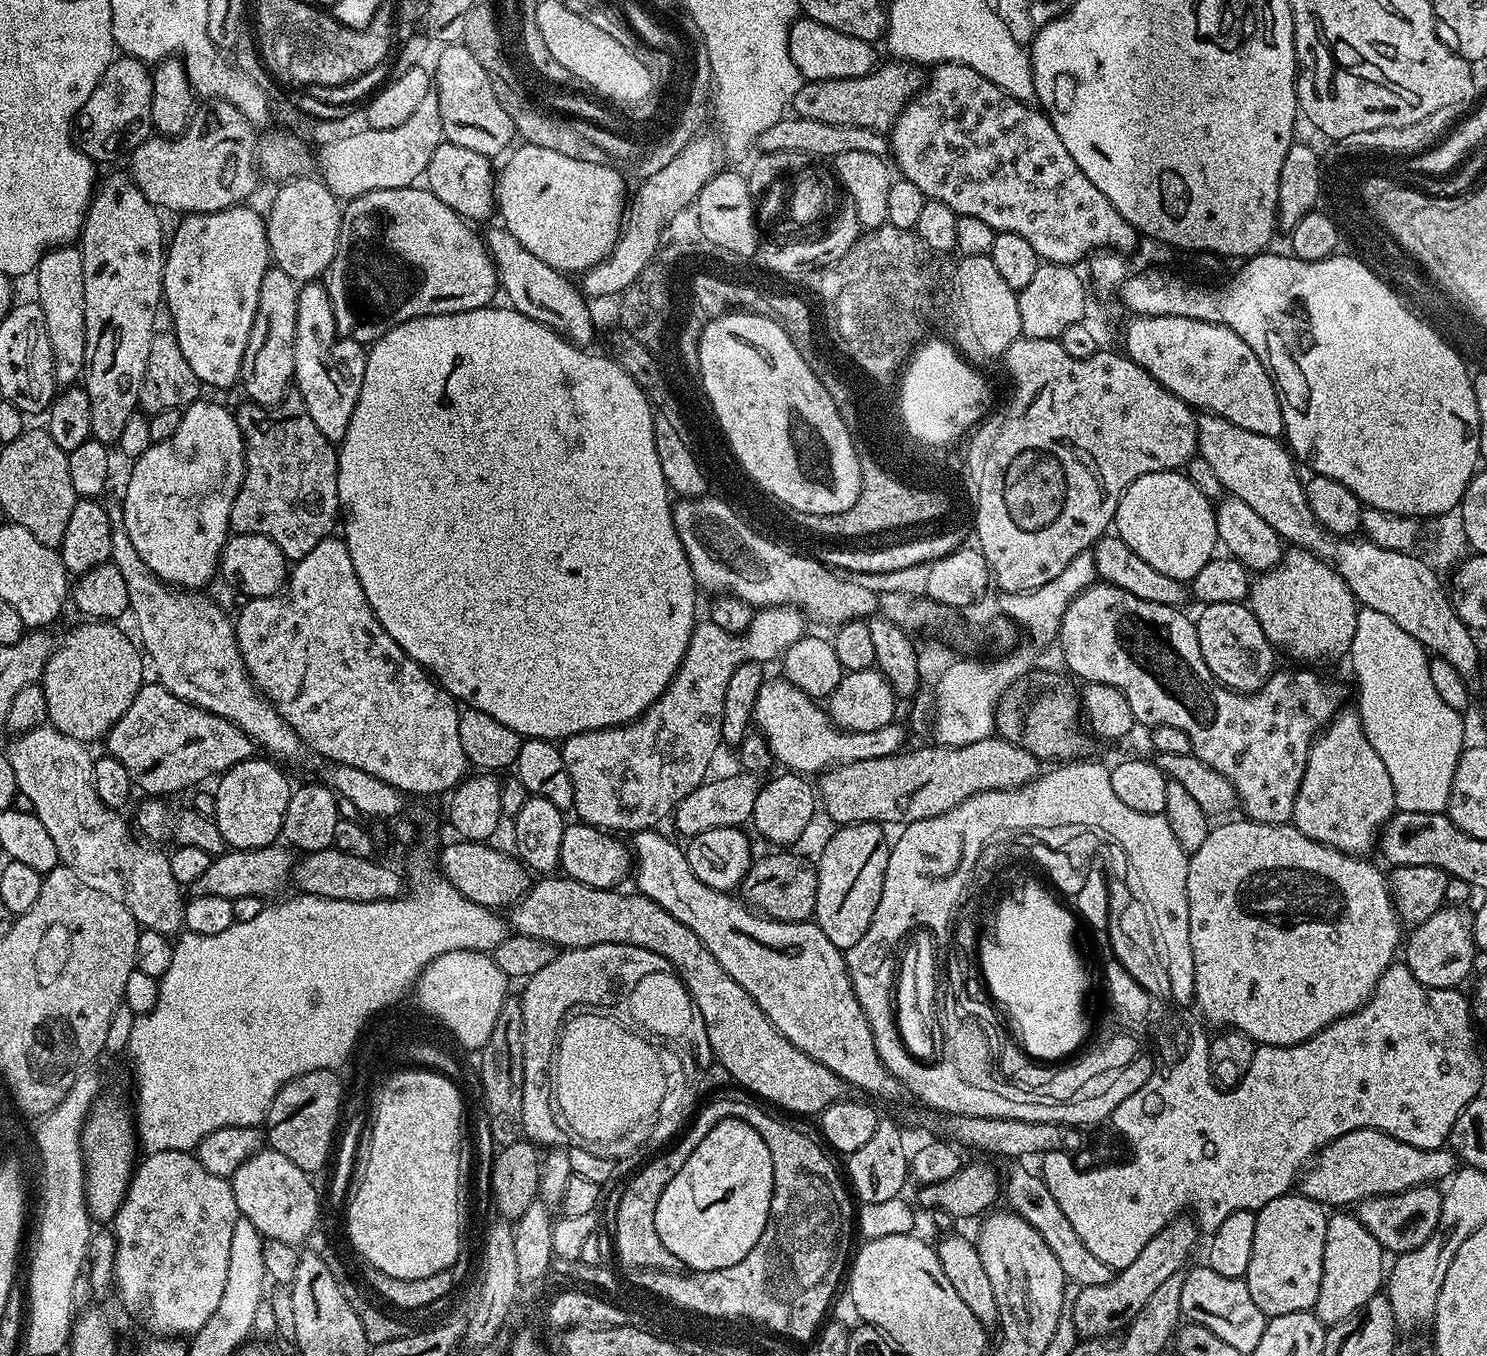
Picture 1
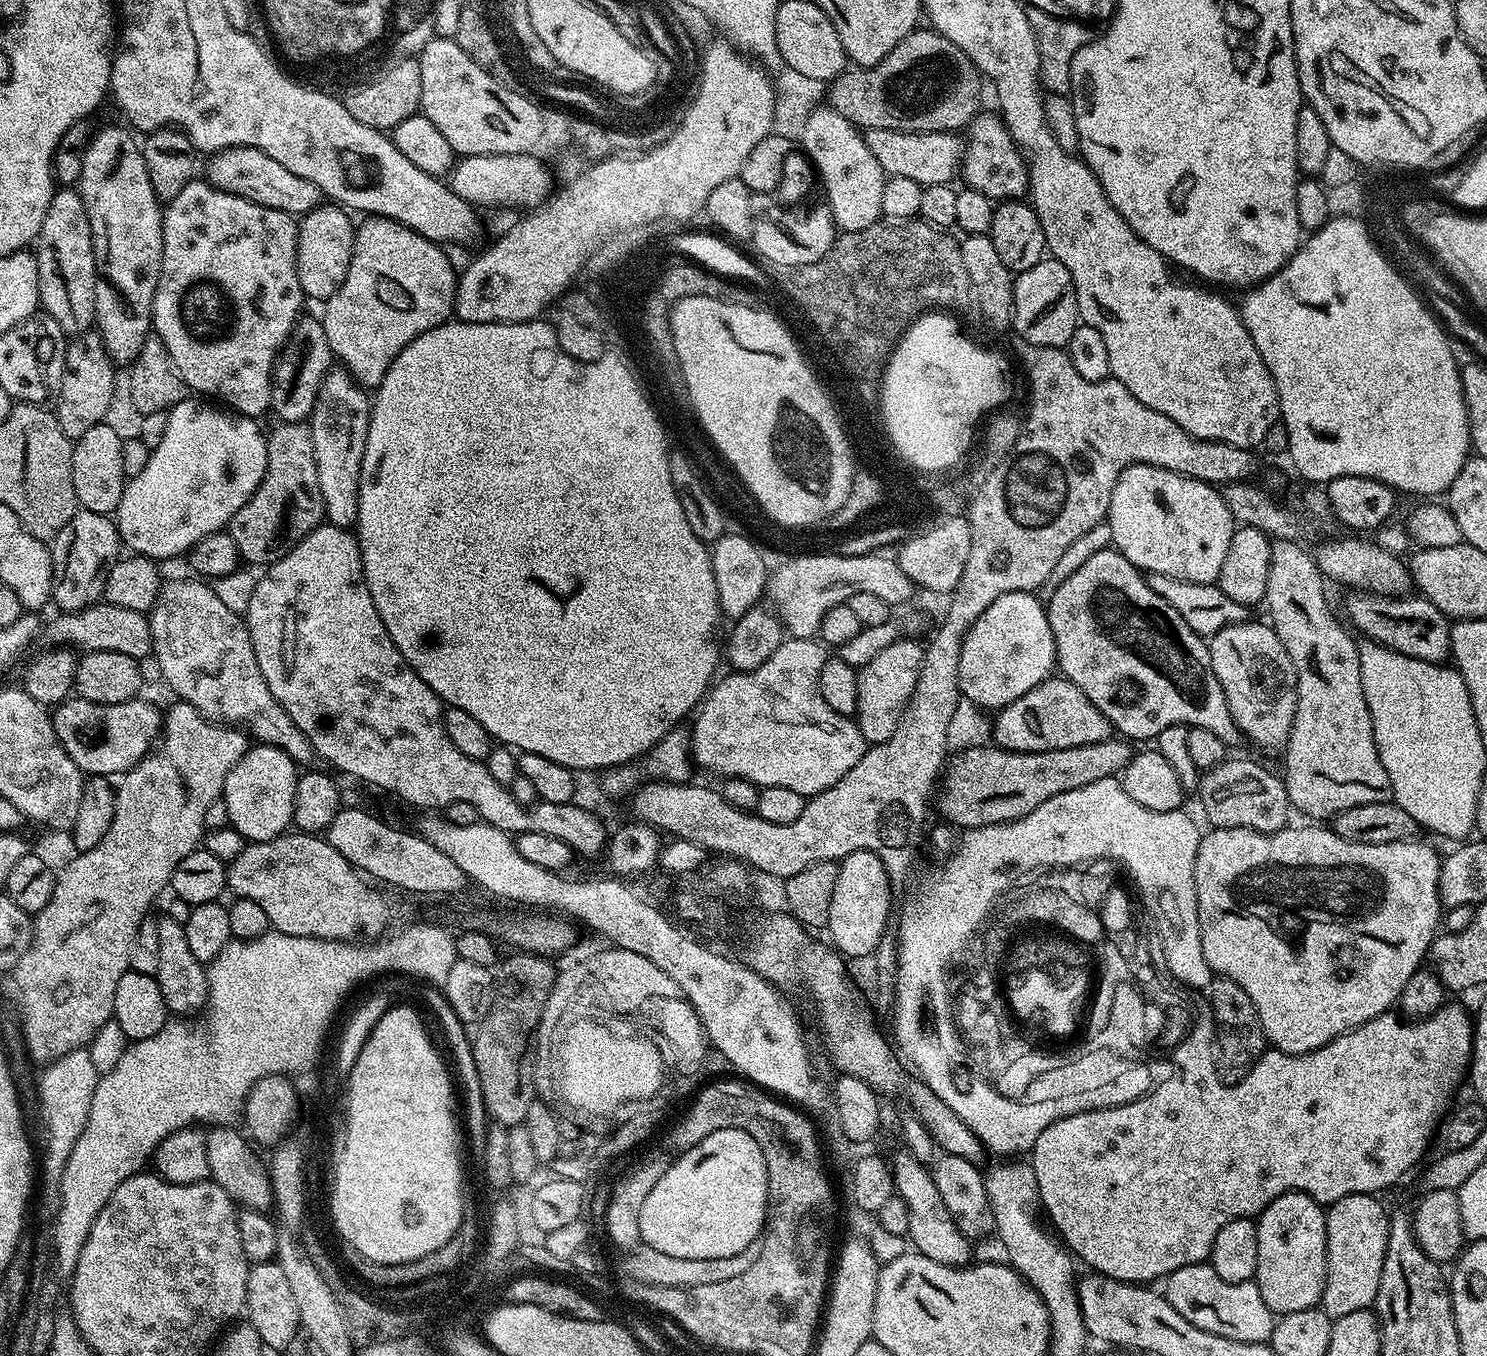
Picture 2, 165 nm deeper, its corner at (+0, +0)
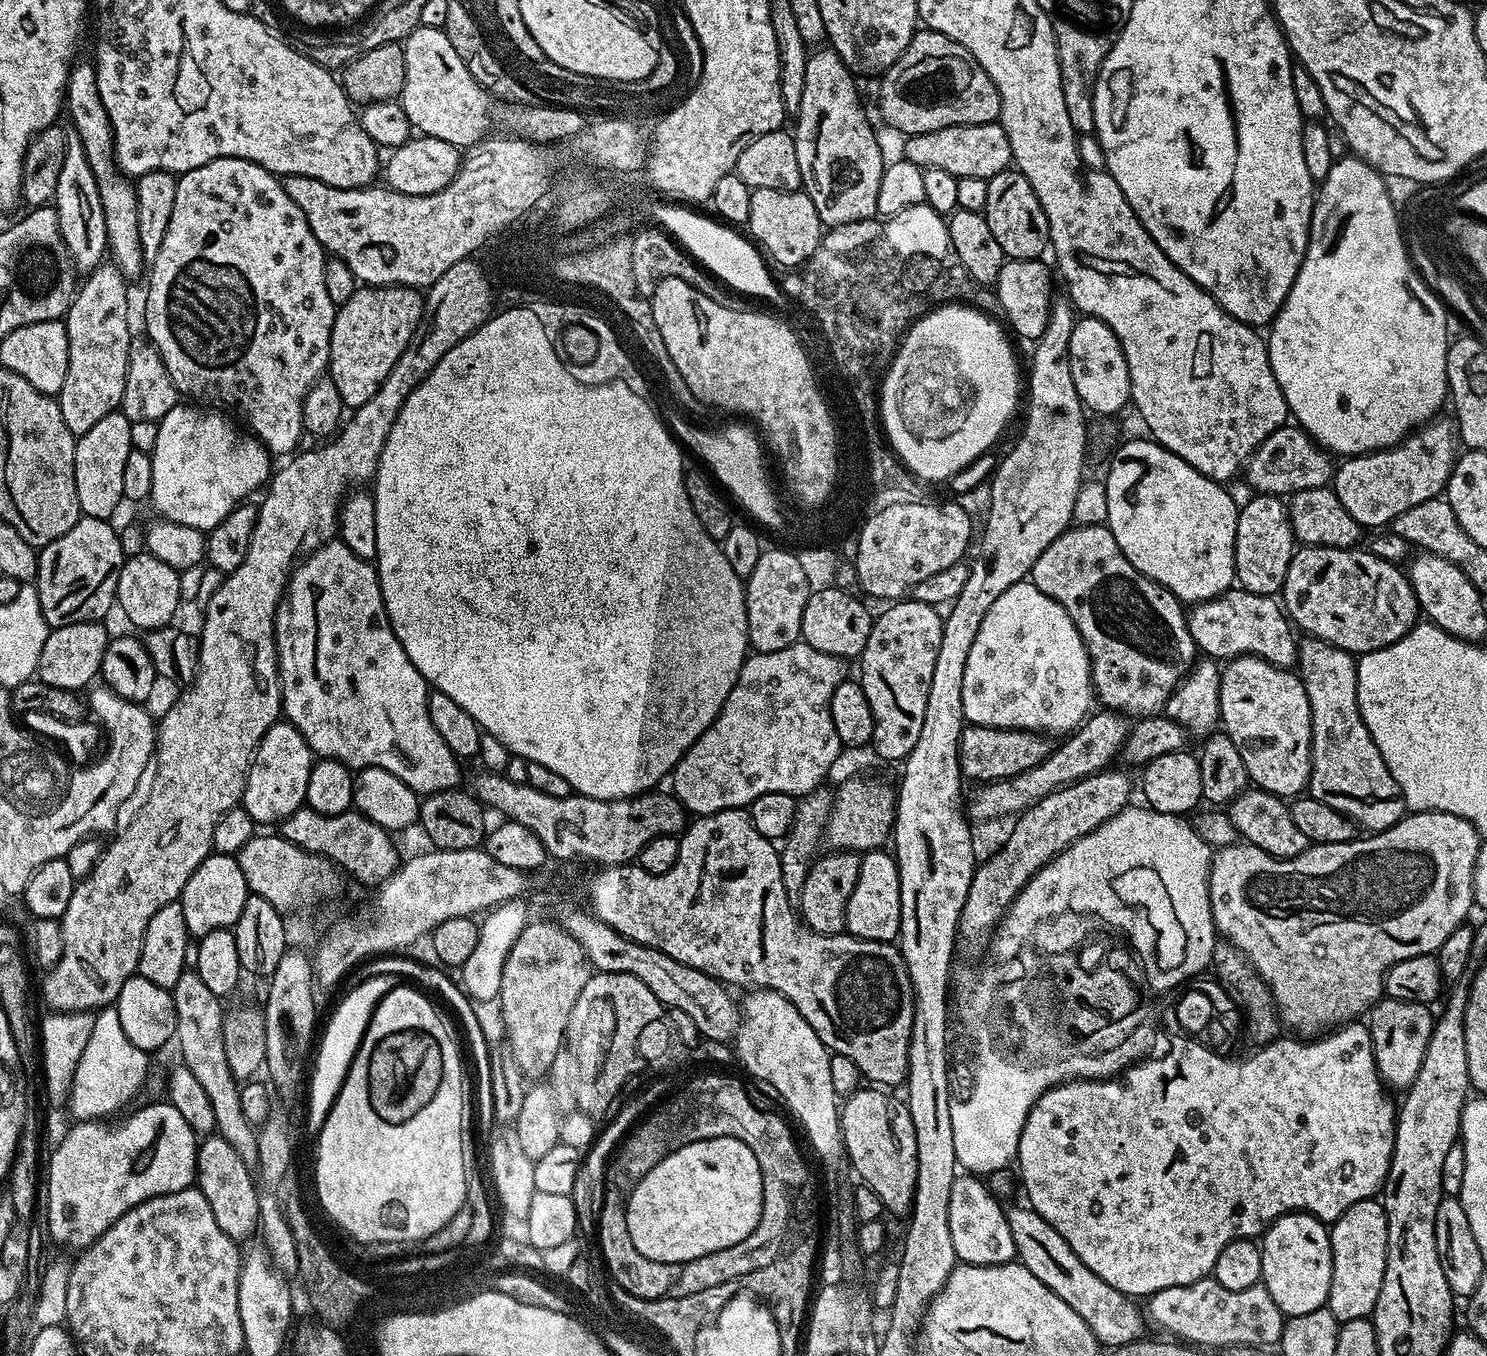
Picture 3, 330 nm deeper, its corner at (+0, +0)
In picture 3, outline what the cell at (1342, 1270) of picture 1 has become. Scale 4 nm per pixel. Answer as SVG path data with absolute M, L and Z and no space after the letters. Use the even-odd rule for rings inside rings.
M1379 1199L1354 1202L1331 1225L1332 1277L1326 1307L1341 1324L1371 1317L1376 1310L1382 1278L1386 1274L1388 1219Z

